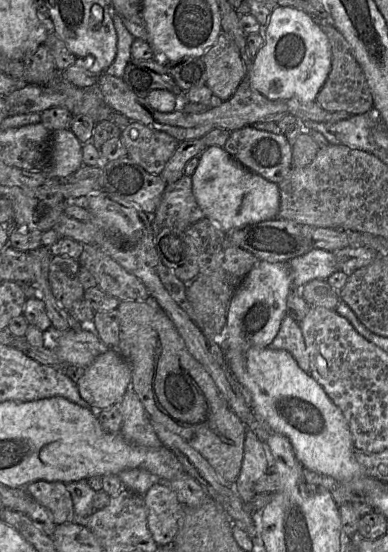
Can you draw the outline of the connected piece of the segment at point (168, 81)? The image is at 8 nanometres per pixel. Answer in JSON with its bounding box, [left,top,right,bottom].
[123,57,185,96]

